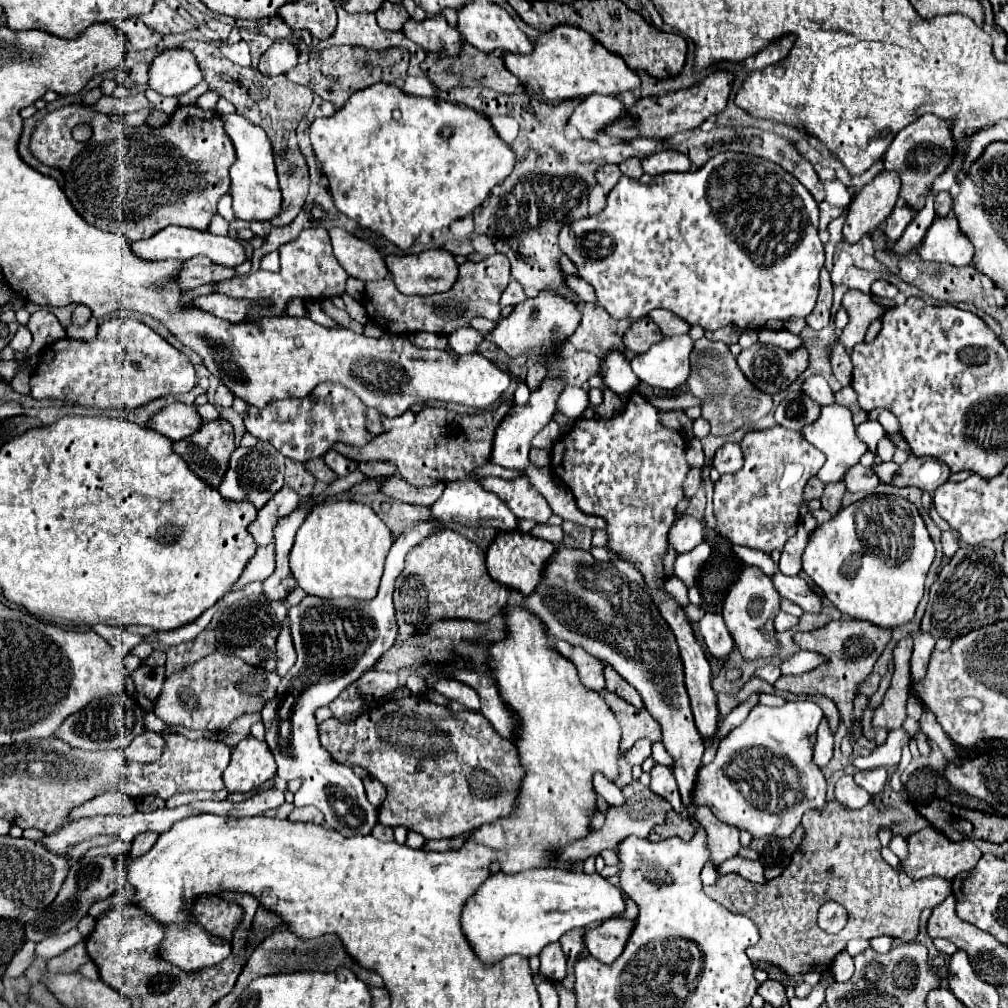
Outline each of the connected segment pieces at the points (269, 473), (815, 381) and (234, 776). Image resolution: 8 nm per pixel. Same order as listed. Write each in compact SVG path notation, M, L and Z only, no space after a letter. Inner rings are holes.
M258 442L252 448L236 448L232 458L230 458L230 466L220 482L220 492L222 496L230 498L230 500L250 500L256 508L262 508L270 496L274 496L284 484L284 456L280 452L274 452L272 444L266 442Z
M810 376L802 382L802 392L806 396L810 396L814 402L818 402L820 406L830 406L834 404L832 400L832 390L828 386L828 382L822 376Z
M242 738L232 748L232 760L224 770L224 784L230 792L250 792L276 776L276 764L264 740Z

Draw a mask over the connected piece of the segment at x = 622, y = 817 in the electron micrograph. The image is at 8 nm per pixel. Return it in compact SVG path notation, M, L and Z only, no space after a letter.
M642 790L642 792L636 792L632 794L628 800L624 800L622 806L608 806L606 810L606 820L604 820L604 826L600 830L590 830L586 838L582 840L576 840L574 844L570 846L564 846L562 852L558 850L556 856L558 860L584 860L588 856L598 856L604 848L616 848L616 844L620 840L624 840L626 836L634 834L634 836L640 836L640 838L646 838L648 832L656 826L656 824L662 824L662 820L666 818L666 812L670 812L670 804L666 800L662 800L658 794L654 794L652 790Z

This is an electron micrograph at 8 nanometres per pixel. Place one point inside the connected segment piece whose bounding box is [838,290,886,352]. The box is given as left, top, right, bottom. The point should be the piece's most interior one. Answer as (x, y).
(861, 308)

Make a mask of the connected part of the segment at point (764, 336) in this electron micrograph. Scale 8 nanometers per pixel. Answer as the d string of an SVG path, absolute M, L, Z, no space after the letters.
M766 330L766 332L760 332L758 340L764 344L774 344L778 348L798 348L802 344L802 340L794 334L790 334L788 330L776 330L776 332Z

